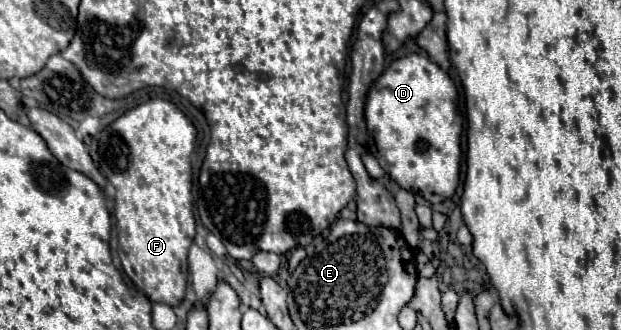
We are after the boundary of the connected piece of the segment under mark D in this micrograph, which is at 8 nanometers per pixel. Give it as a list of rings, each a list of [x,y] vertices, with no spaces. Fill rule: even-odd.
[[[409,54],[395,60],[383,76],[379,76],[377,84],[371,86],[365,104],[365,122],[367,130],[375,140],[375,158],[383,166],[383,170],[407,192],[423,198],[431,204],[431,200],[447,200],[455,194],[459,184],[459,160],[461,160],[461,130],[463,120],[455,106],[457,90],[447,72],[421,54]]]

